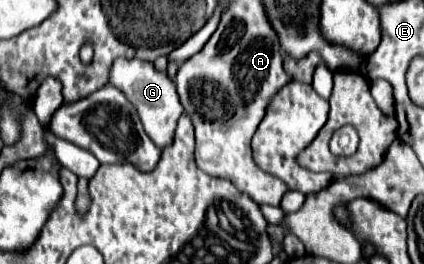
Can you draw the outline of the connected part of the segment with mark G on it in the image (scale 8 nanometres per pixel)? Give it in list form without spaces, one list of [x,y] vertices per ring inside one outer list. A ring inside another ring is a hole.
[[[118,58],[110,70],[110,84],[116,86],[118,90],[122,90],[126,94],[126,98],[136,106],[136,112],[144,124],[146,134],[152,138],[152,142],[158,148],[172,144],[176,120],[180,118],[180,114],[184,110],[182,110],[182,104],[178,100],[176,84],[174,84],[174,80],[168,78],[166,72],[158,72],[152,62]]]

